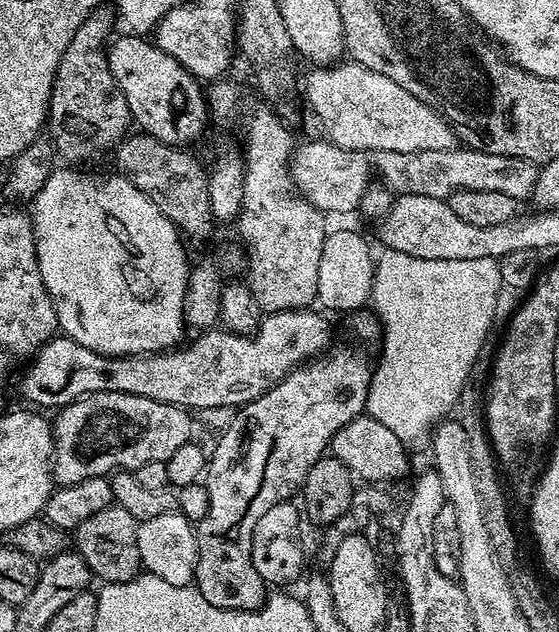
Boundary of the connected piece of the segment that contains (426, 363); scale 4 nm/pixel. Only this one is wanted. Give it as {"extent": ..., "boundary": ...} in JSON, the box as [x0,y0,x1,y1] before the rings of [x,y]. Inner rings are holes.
{"extent":[366,248,503,446],"boundary":[[[391,248],[385,249],[376,260],[374,269],[374,295],[372,297],[372,308],[379,320],[382,321],[382,338],[380,349],[382,348],[382,361],[376,364],[370,378],[370,389],[366,399],[366,412],[376,422],[383,426],[388,426],[396,438],[400,438],[407,446],[418,444],[421,440],[429,441],[432,436],[432,429],[443,418],[449,417],[454,408],[454,403],[462,396],[462,391],[466,388],[466,379],[470,376],[470,371],[474,368],[474,363],[478,360],[478,355],[482,352],[482,347],[486,344],[486,335],[490,332],[490,327],[494,324],[494,311],[498,308],[498,292],[503,291],[498,261],[492,258],[460,258],[459,260],[433,260],[432,258],[412,258],[408,254],[400,254]]]}

